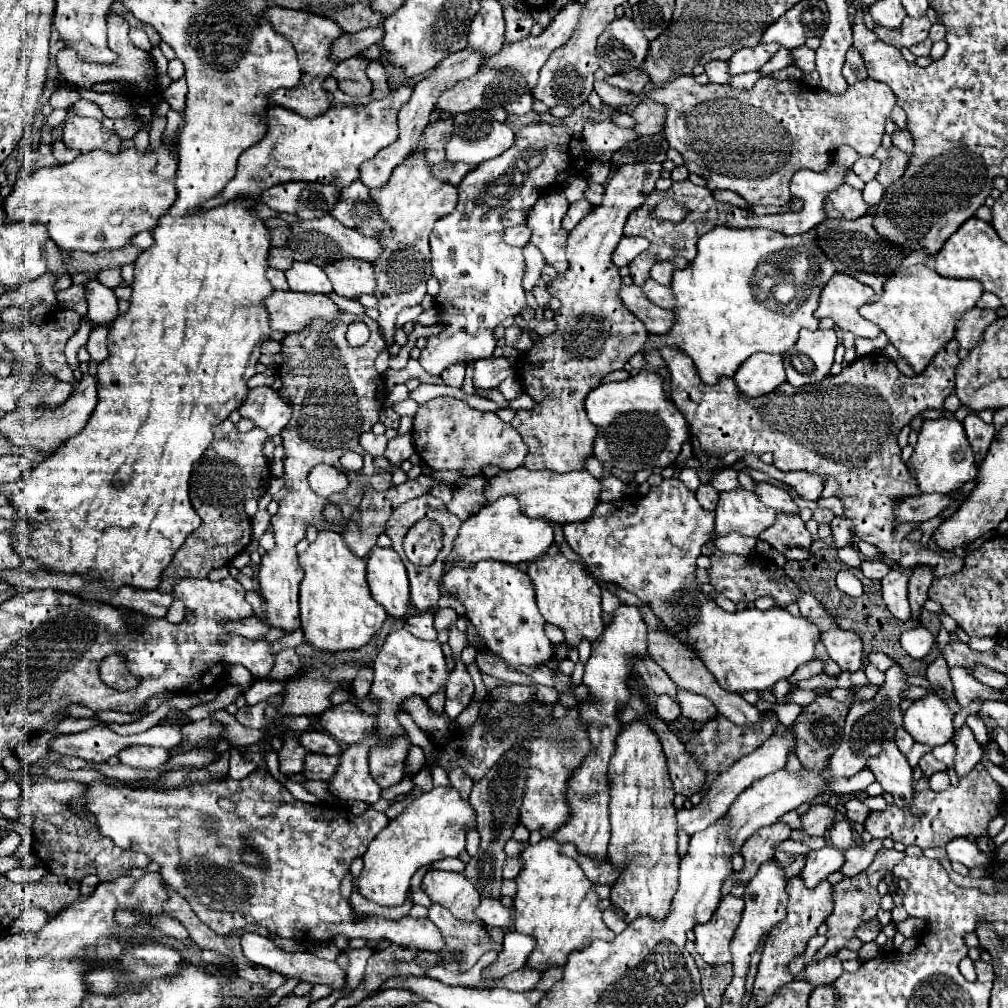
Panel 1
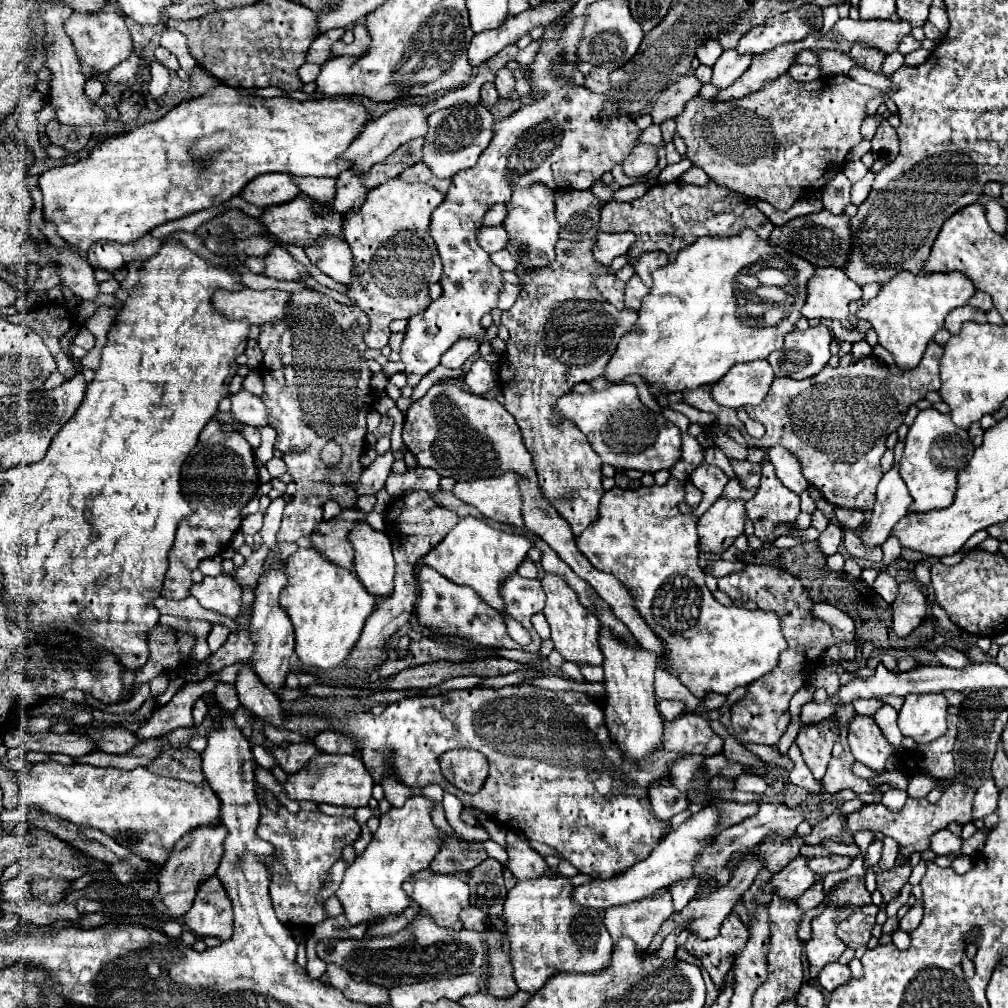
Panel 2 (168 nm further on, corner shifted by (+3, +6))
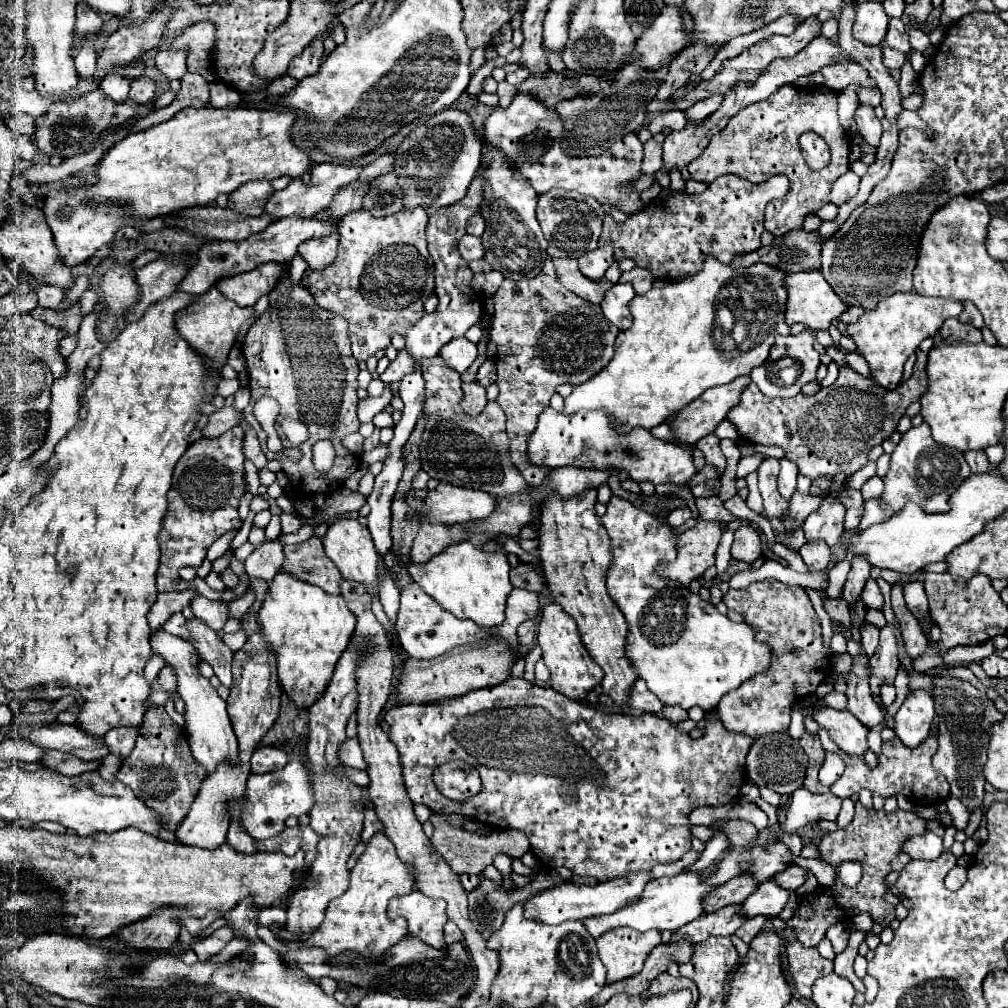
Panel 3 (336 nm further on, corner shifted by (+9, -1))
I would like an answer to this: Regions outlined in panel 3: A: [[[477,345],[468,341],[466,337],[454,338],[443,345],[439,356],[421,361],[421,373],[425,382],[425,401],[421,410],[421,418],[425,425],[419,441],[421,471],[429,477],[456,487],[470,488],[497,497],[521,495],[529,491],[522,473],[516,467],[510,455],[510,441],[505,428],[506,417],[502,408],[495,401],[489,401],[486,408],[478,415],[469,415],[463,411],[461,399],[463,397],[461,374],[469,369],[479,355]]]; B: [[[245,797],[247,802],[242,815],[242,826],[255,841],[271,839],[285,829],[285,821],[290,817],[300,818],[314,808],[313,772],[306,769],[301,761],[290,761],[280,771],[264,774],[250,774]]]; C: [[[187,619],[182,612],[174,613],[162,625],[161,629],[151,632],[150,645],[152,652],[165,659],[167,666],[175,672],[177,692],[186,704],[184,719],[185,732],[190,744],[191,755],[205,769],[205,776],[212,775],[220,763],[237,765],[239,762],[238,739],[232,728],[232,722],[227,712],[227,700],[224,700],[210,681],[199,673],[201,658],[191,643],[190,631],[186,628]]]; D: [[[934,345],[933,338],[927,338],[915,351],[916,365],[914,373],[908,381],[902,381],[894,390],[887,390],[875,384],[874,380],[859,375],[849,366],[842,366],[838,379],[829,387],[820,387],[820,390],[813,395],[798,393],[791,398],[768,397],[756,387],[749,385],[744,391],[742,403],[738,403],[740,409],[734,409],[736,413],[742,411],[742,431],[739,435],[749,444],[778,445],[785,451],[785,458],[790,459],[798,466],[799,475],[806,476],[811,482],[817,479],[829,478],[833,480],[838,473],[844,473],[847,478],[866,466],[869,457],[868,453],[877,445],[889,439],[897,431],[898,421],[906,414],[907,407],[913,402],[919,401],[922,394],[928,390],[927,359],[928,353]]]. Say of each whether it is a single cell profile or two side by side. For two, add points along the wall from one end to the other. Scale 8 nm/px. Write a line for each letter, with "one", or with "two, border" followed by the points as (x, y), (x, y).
A: two, border (439, 355), (448, 366), (460, 374)
B: one
C: two, border (161, 628), (176, 635), (190, 642)
D: one

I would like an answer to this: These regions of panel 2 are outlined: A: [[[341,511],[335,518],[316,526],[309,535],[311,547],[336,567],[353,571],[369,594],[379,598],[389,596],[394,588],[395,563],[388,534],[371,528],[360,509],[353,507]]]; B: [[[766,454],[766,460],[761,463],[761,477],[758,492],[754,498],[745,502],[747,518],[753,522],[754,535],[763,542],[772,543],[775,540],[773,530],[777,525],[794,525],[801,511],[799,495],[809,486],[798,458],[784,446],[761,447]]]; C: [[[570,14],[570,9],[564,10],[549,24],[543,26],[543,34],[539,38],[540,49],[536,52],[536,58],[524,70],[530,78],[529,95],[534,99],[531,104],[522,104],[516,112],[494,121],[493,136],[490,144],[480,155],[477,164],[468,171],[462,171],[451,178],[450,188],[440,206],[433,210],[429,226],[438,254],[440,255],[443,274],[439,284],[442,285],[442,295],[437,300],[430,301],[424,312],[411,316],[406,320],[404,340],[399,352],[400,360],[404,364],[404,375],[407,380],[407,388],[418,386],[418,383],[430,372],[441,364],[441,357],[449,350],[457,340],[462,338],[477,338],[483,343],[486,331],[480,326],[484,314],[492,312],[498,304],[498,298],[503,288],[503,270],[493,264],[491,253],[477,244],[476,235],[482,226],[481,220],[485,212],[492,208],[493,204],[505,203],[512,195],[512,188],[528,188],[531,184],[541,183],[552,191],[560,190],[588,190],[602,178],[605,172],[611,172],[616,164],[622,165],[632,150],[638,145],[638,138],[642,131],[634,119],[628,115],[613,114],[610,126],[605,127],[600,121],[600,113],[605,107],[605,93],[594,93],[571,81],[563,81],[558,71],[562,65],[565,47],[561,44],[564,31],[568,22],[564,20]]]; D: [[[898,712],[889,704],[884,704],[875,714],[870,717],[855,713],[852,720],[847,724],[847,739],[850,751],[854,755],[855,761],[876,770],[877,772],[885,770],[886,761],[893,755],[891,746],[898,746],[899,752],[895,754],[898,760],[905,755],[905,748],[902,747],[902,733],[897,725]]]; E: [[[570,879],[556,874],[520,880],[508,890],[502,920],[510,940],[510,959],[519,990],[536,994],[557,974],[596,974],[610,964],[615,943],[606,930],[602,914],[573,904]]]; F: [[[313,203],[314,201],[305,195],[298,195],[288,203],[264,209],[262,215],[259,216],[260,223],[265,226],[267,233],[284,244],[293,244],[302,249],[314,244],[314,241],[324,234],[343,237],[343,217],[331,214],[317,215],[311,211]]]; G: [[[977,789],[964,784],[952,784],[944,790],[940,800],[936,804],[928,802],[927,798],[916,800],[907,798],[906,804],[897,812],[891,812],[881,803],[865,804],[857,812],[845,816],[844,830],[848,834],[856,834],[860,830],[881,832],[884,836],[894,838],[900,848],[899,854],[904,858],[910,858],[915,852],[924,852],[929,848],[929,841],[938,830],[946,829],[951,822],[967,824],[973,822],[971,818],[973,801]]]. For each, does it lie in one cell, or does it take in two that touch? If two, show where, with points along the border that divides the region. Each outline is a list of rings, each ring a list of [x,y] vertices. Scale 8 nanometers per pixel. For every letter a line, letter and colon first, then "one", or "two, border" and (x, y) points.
A: two, border (364, 521), (357, 521), (347, 534), (347, 540), (353, 552), (353, 570)
B: two, border (766, 460), (773, 466), (775, 475), (792, 491), (799, 494)
C: one
D: two, border (873, 717), (884, 738), (891, 745)
E: one
F: one
G: one

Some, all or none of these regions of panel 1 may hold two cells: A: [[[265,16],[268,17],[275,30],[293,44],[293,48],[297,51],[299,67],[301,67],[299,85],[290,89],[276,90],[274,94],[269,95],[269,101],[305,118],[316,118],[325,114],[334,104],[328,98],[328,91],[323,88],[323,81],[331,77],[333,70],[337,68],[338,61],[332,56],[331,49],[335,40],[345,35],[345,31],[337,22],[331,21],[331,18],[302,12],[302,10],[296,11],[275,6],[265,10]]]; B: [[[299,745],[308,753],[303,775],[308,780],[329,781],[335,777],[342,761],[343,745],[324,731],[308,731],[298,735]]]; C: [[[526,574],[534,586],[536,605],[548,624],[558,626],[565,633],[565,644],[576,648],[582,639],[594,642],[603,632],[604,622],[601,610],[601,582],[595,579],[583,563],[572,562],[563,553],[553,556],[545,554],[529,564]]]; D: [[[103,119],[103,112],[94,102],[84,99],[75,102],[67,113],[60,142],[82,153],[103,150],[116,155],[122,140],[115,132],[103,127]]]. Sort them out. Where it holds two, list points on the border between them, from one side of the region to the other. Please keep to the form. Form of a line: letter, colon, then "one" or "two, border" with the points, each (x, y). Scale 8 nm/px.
A: one
B: two, border (308, 753), (325, 753), (341, 753)
C: one
D: two, border (69, 110), (75, 114), (94, 117), (100, 121)

